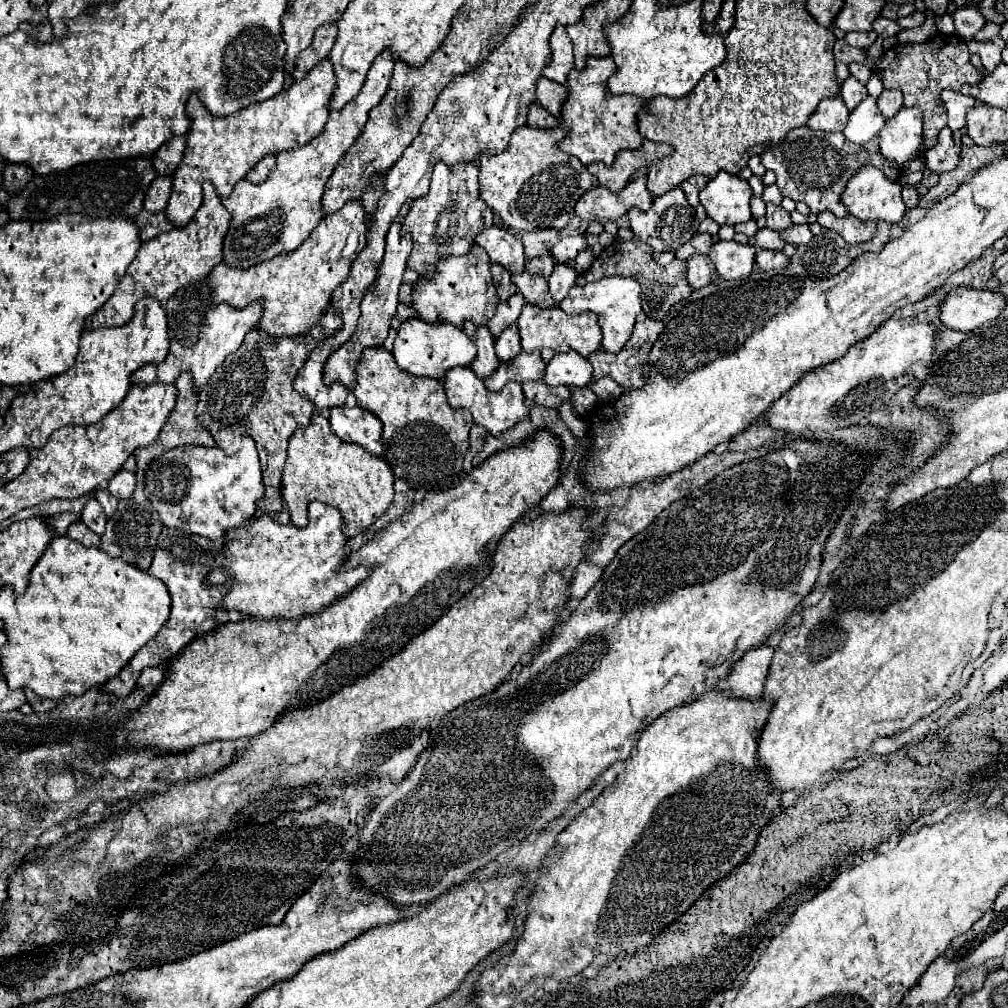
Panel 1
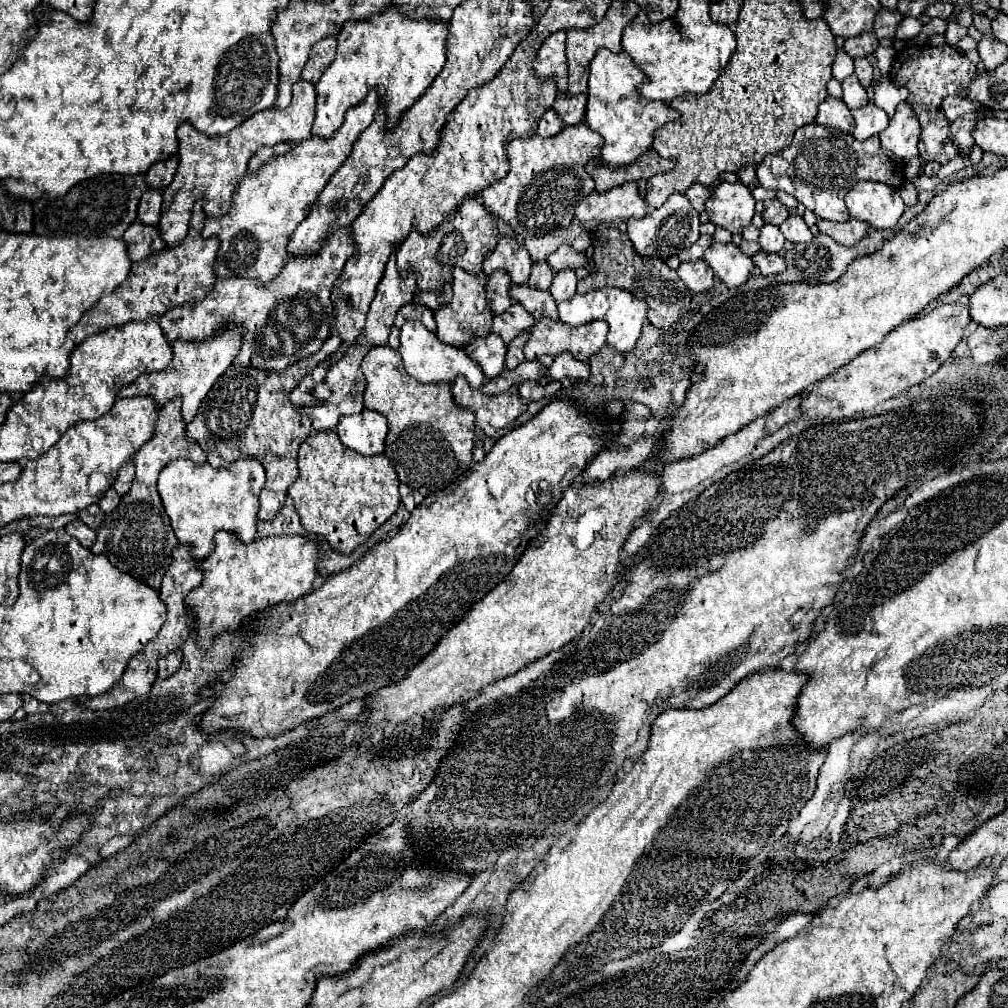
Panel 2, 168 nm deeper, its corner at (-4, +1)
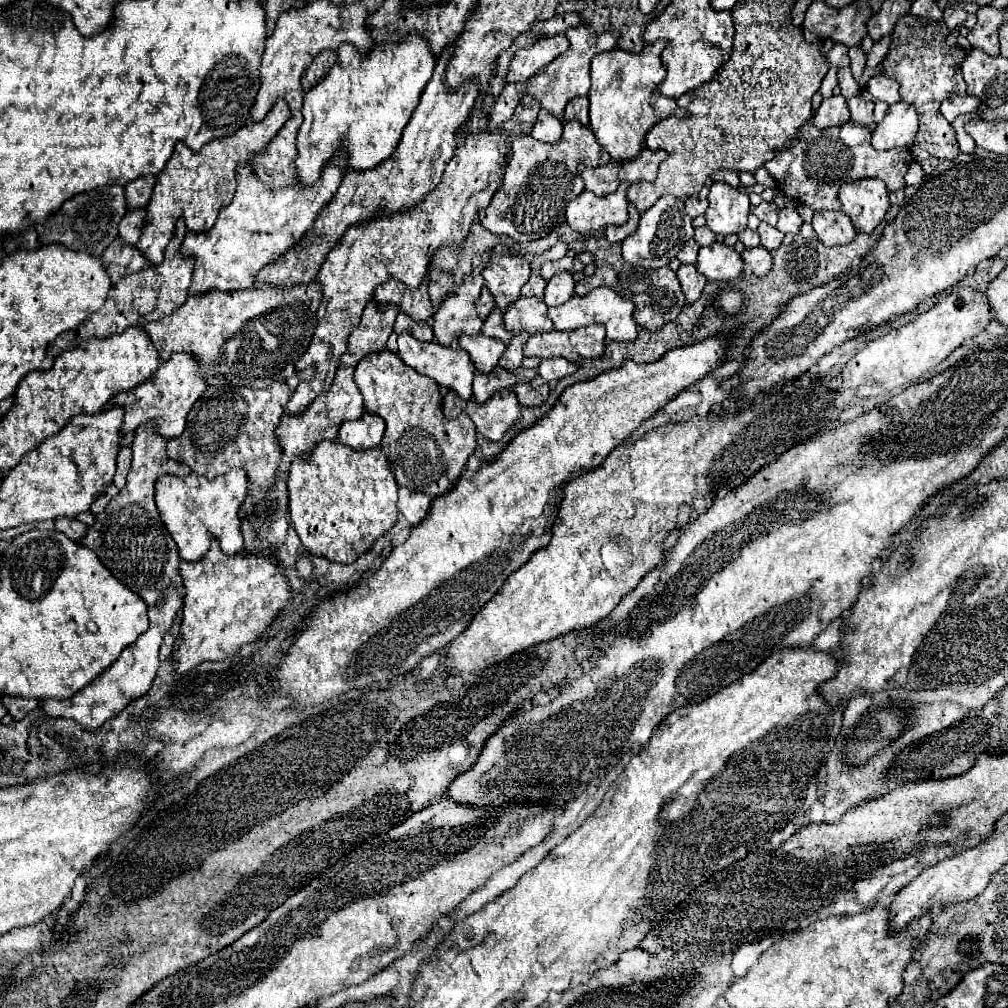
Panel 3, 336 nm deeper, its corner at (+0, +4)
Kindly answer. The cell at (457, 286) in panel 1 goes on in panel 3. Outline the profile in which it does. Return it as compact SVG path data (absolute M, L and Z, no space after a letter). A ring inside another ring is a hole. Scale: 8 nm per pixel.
M481 273L467 275L465 283L455 295L445 299L433 315L435 341L441 345L455 345L459 335L479 335L483 321L475 311L475 301L483 287Z

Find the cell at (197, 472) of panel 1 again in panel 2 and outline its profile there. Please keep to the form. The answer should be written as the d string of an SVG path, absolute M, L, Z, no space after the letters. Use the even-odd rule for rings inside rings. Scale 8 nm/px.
M241 456L227 468L213 468L209 462L195 466L189 458L171 460L159 474L157 490L163 500L171 528L181 544L191 544L191 554L203 560L211 554L217 530L239 534L243 542L251 542L257 534L259 494L265 486L265 470L257 458Z

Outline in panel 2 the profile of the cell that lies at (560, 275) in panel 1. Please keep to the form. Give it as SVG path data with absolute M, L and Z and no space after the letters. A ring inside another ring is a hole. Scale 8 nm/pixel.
M559 270L559 272L555 272L549 292L553 294L555 302L563 302L575 294L575 288L577 288L575 272L573 270Z

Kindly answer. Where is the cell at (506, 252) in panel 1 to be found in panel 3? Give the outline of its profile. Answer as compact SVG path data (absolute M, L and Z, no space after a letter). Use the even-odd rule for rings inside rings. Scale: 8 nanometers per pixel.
M493 255L481 275L485 279L485 285L493 293L497 307L505 311L509 303L519 299L519 291L527 283L531 267L525 257Z

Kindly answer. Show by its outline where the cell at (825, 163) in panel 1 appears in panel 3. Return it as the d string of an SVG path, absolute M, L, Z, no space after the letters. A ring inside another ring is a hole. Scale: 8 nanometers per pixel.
M849 121L841 127L817 129L813 123L805 123L799 129L799 141L793 147L777 153L771 161L767 161L765 169L777 181L777 187L785 197L809 205L813 211L825 211L825 209L839 211L841 203L837 191L843 183L851 179L877 177L885 181L889 193L905 189L903 177L913 161L915 159L909 149L889 149L889 151L873 149L871 131L865 125Z

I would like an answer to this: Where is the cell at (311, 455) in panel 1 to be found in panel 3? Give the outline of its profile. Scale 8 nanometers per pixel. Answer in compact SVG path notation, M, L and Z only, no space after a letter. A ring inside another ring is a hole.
M323 441L309 461L293 461L287 485L291 523L311 555L353 563L397 523L397 483L379 449L359 453L337 441Z

